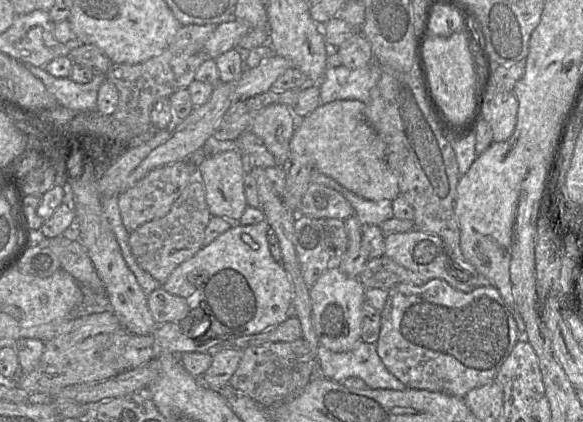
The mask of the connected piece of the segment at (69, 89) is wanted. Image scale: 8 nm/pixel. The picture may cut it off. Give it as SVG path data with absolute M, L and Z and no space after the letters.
M25 65L28 70L40 79L46 89L56 98L58 104L73 111L96 111L97 96L106 75L96 75L87 84L79 84L70 78L57 78L44 68Z

